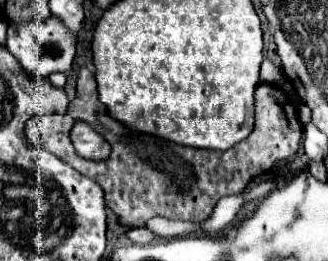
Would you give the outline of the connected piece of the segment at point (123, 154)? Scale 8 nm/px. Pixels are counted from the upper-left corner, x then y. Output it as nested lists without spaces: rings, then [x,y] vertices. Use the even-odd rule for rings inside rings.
[[[83,67],[81,73],[79,73],[77,97],[75,97],[75,101],[71,101],[67,115],[37,115],[37,117],[29,119],[27,125],[25,125],[25,137],[33,147],[49,151],[51,155],[59,157],[61,161],[67,161],[71,167],[81,171],[85,177],[89,177],[89,179],[93,179],[101,185],[103,193],[105,193],[105,203],[119,217],[121,225],[125,225],[125,227],[145,227],[145,223],[151,217],[167,217],[167,219],[181,219],[181,221],[193,221],[193,223],[201,223],[201,221],[209,219],[215,203],[221,197],[233,195],[233,193],[243,193],[245,187],[255,177],[259,177],[261,173],[267,173],[275,163],[285,161],[285,159],[289,159],[291,155],[297,153],[299,143],[303,139],[303,123],[299,121],[299,113],[297,113],[297,107],[293,103],[291,103],[291,119],[289,119],[289,97],[285,95],[285,91],[281,87],[261,83],[255,91],[255,129],[249,135],[249,139],[237,143],[229,151],[193,149],[193,147],[183,147],[183,145],[177,145],[177,143],[171,143],[171,141],[165,143],[163,139],[147,135],[147,133],[137,133],[135,137],[131,137],[127,133],[133,133],[133,131],[129,131],[123,123],[109,117],[107,107],[99,101],[95,75],[87,67]],[[77,119],[89,121],[89,125],[109,141],[109,145],[111,145],[109,159],[105,159],[105,161],[87,161],[87,159],[83,159],[75,153],[75,147],[71,143],[69,133],[71,133],[71,125]]]

